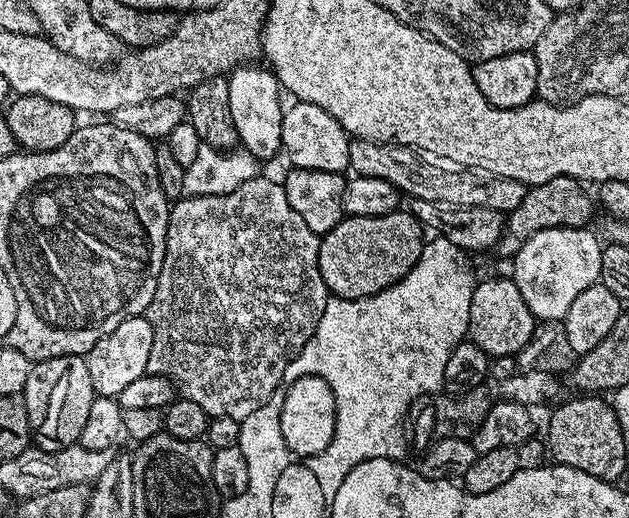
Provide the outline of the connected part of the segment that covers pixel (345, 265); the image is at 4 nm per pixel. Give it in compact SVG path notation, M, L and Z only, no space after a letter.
M400 208L381 216L344 216L319 239L319 272L337 298L368 298L397 284L417 264L425 241L424 227Z

